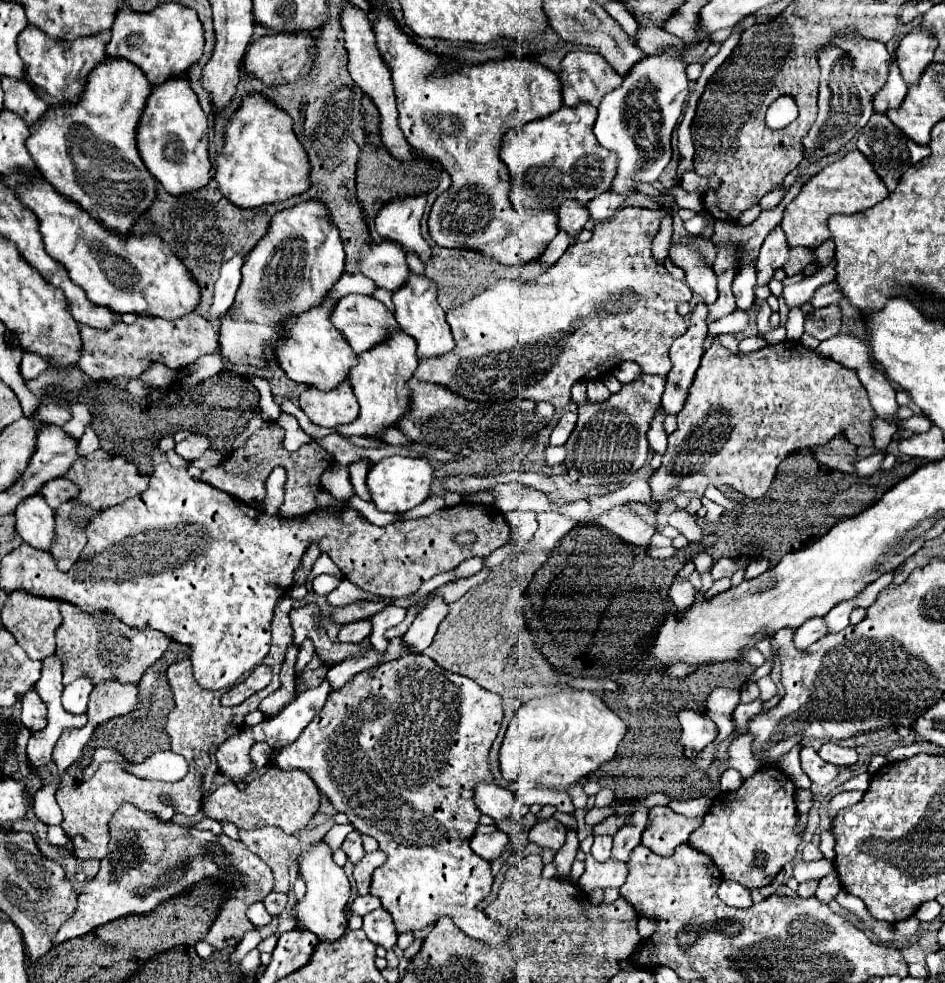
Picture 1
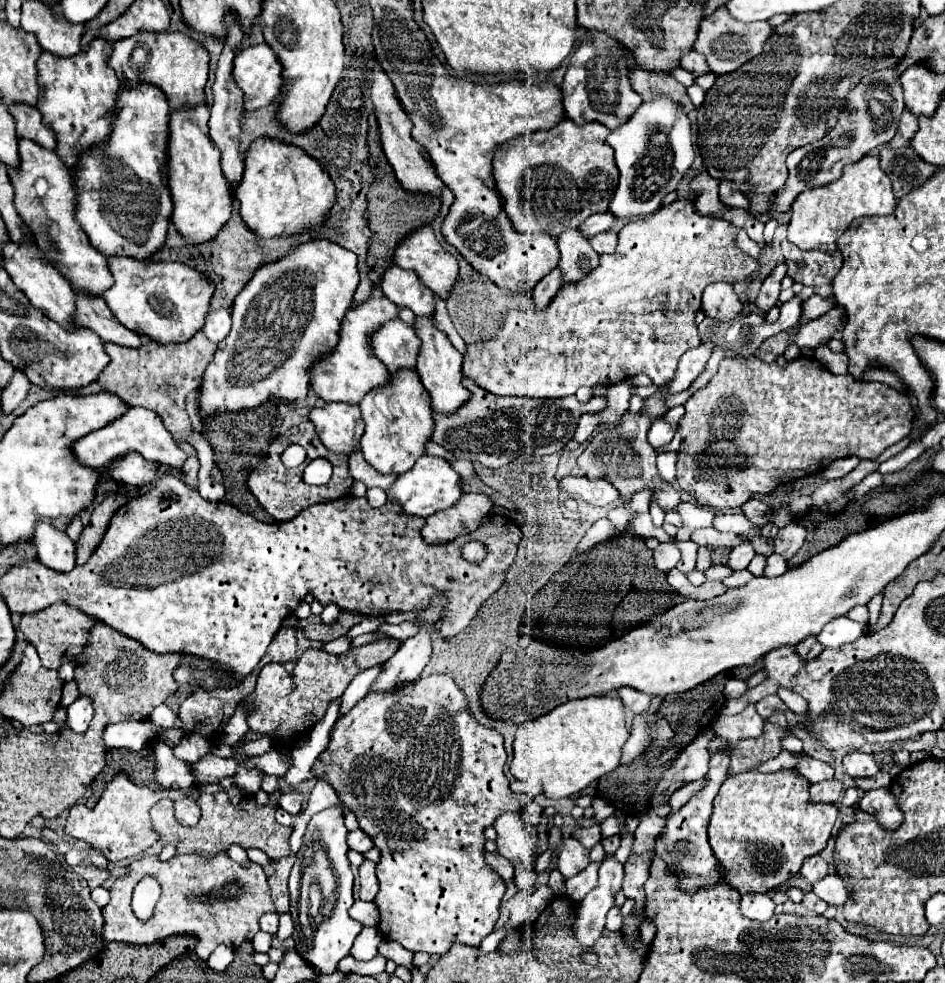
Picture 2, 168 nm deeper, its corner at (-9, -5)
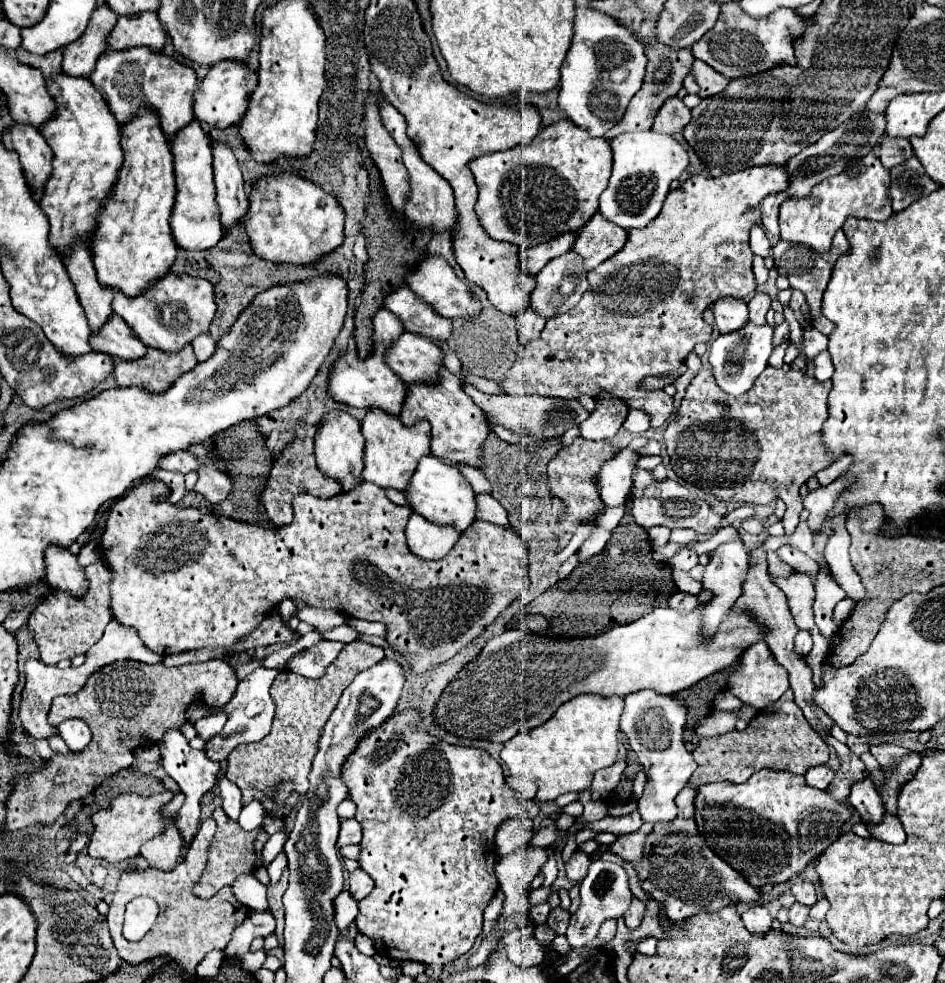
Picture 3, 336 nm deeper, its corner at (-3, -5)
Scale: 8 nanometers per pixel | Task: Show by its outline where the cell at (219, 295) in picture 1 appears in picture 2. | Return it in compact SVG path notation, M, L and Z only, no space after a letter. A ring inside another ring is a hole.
M227 305L207 315L203 331L205 331L205 335L207 335L213 343L221 343L221 339L227 337L229 329L231 329L231 309L229 309Z

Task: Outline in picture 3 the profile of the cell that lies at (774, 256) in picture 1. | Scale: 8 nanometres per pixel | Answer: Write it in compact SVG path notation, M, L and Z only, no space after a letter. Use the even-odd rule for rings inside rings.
M757 293L749 299L749 321L755 325L765 325L765 315L771 309L771 297L767 293Z

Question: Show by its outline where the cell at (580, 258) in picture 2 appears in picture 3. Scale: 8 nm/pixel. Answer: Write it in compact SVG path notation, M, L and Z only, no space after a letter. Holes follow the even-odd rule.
M563 253L563 255L555 257L549 265L545 265L539 271L539 275L535 279L537 279L537 285L529 297L529 307L543 319L551 319L561 313L567 313L569 309L573 309L579 303L583 293L589 289L587 271L583 269L583 261L579 261L577 253Z

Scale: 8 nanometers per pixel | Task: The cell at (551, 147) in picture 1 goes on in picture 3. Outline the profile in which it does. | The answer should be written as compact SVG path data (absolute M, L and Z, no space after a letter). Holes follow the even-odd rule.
M561 119L549 127L543 127L535 135L535 139L525 145L507 151L487 153L469 163L469 169L479 187L479 197L475 205L479 223L491 239L515 243L521 249L547 243L563 233L575 233L597 211L599 197L609 185L611 165L611 147L605 139L587 137L587 133L583 133L583 129L579 129L573 121Z

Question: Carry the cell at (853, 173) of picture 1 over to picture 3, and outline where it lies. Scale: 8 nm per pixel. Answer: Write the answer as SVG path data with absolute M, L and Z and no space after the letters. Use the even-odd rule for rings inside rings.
M871 151L861 159L847 163L847 167L835 175L823 179L811 189L803 199L787 199L779 211L781 239L791 243L805 243L819 253L825 253L831 247L833 235L849 217L887 221L893 215L891 197L889 197L889 169L885 169L879 157Z

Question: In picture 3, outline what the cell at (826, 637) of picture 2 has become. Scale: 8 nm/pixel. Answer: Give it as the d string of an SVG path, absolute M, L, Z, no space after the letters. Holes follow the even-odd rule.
M799 631L795 635L793 643L795 643L795 647L793 647L795 655L801 655L801 657L807 657L811 653L811 649L813 649L813 641L809 631Z

